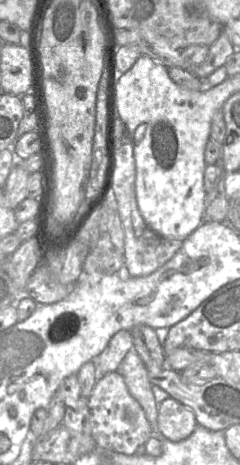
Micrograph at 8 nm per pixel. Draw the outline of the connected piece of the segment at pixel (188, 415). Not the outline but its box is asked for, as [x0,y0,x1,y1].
[157,397,198,442]

